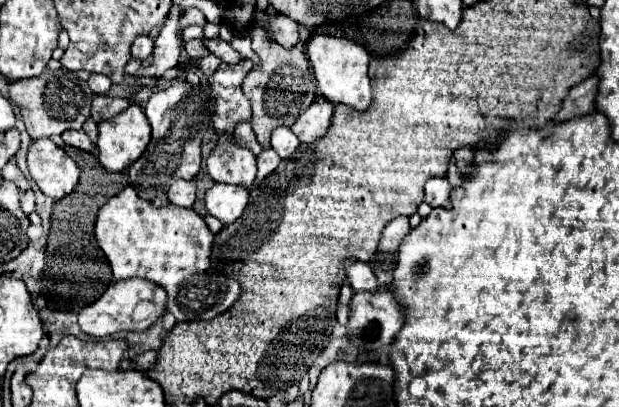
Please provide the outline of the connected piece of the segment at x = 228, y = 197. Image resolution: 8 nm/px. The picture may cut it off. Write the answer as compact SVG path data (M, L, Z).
M214 183L214 187L208 189L206 197L204 197L206 211L212 217L220 219L224 225L228 225L242 215L244 207L248 203L248 195L250 195L250 189Z

